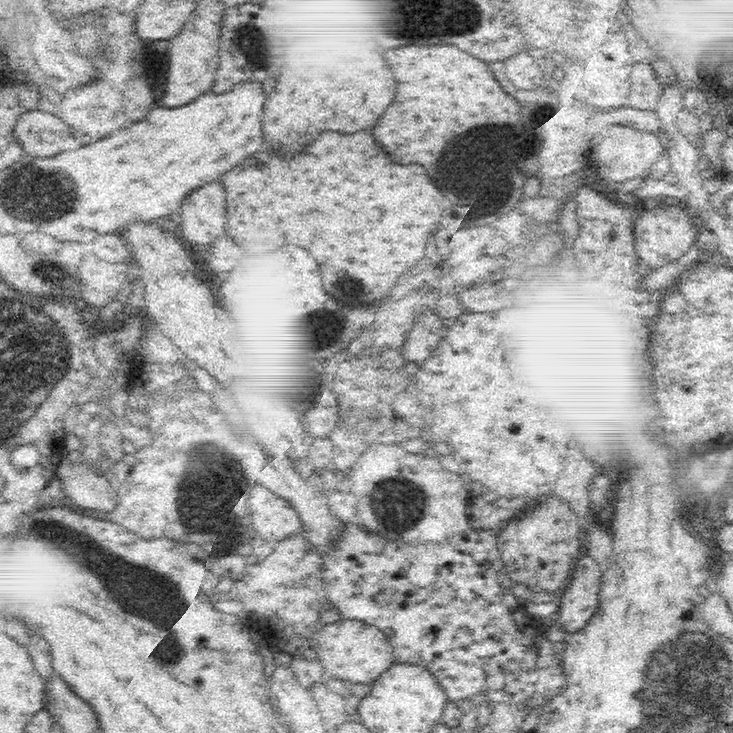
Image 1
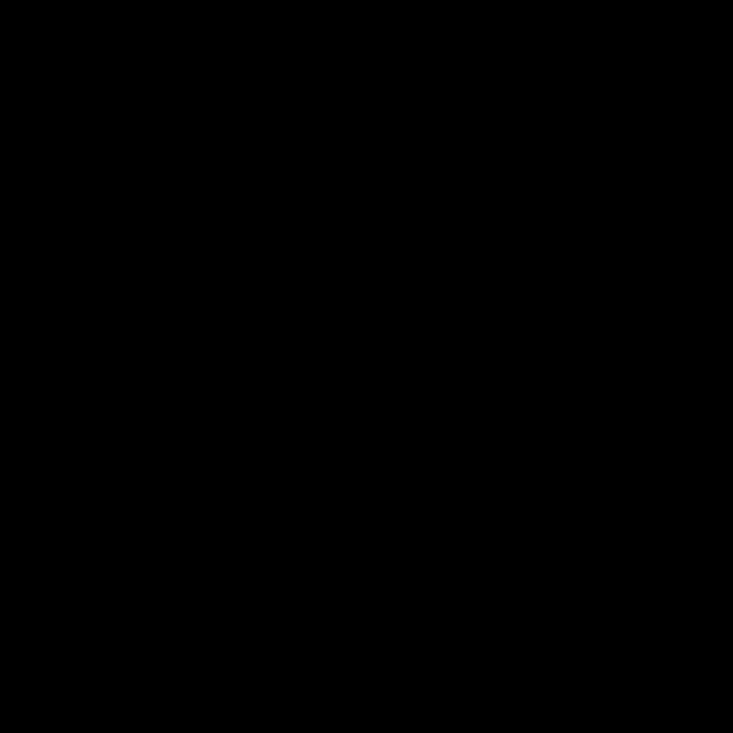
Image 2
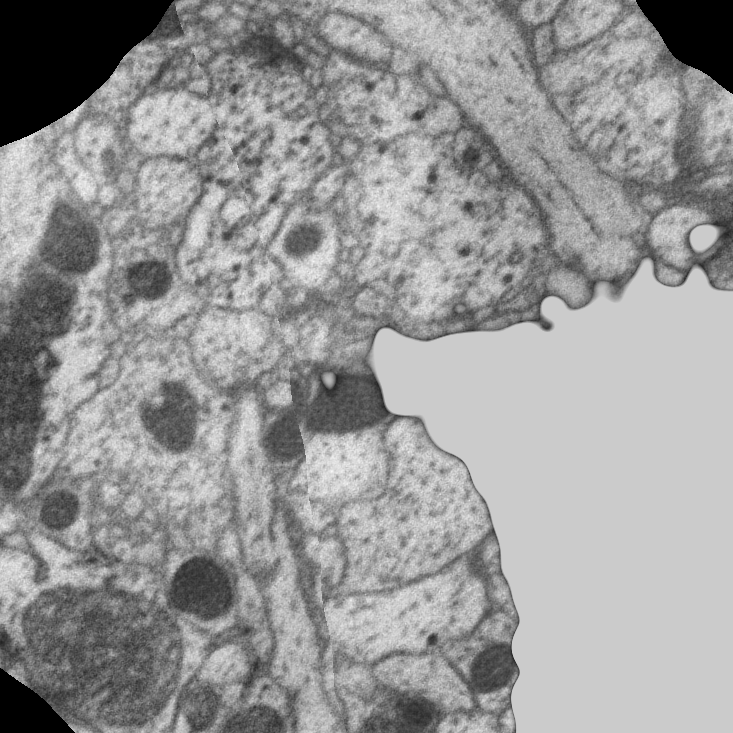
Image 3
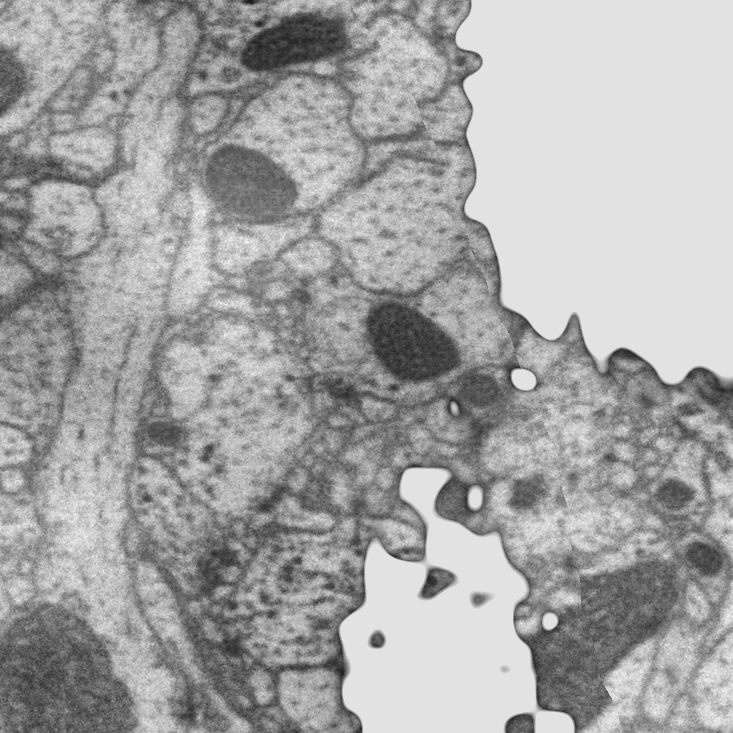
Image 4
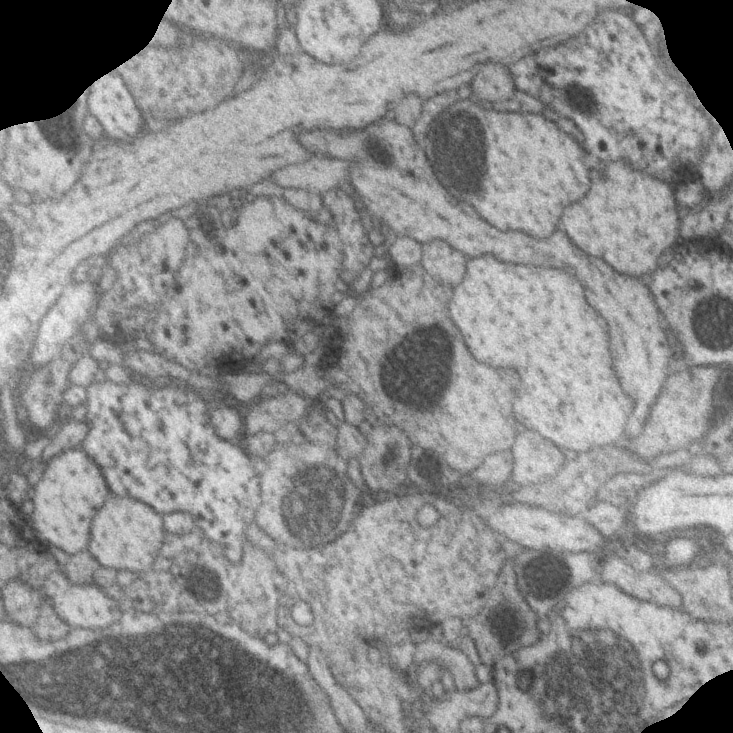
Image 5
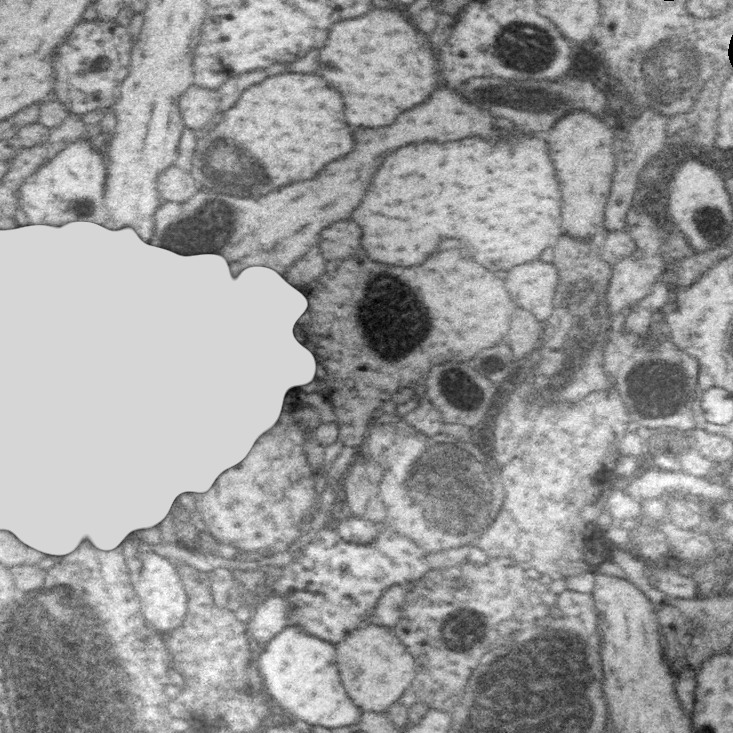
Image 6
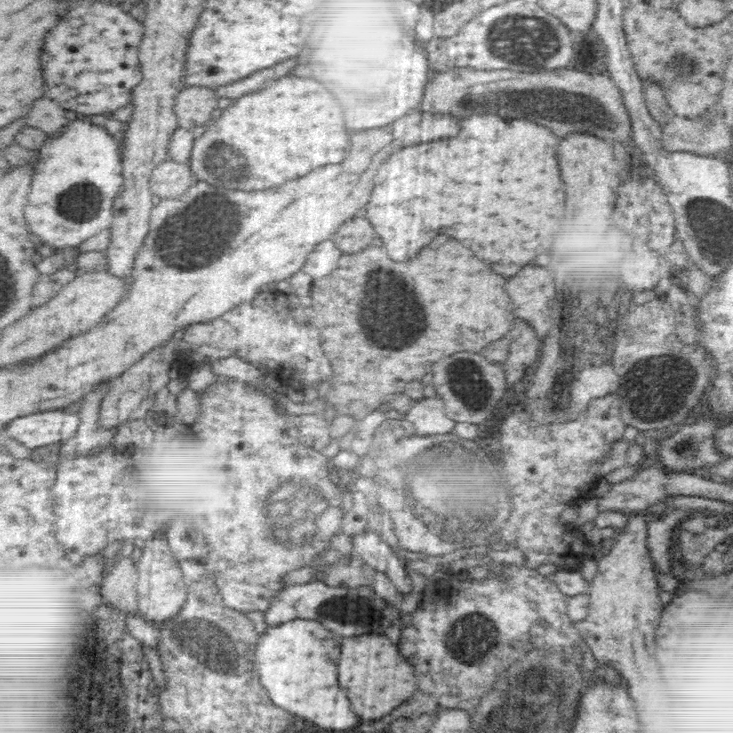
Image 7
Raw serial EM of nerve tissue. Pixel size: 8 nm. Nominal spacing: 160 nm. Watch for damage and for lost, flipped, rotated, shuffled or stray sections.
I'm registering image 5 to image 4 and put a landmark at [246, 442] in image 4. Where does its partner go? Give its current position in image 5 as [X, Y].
[243, 299]

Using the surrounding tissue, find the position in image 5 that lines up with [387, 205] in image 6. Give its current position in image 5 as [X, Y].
[512, 294]

